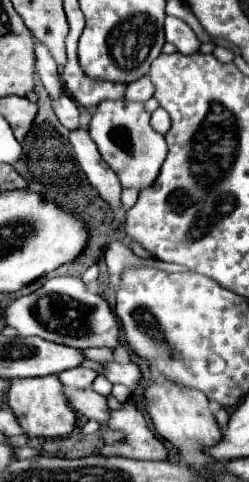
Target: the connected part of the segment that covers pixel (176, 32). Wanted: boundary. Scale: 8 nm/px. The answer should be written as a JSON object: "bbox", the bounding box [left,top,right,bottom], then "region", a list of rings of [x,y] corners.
{"bbox":[165,16,201,56],"region":[[[175,16],[165,18],[165,40],[175,44],[177,50],[185,56],[191,56],[191,54],[199,52],[199,46],[201,46],[195,32],[183,20],[179,20]]]}

